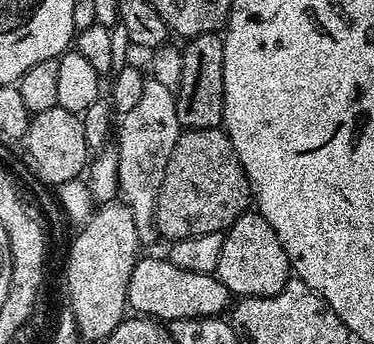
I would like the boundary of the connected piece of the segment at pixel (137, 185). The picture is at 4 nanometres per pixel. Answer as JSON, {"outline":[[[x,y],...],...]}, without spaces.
{"outline":[[[146,79],[139,103],[120,117],[115,132],[119,196],[135,218],[135,230],[142,245],[149,246],[152,240],[158,239],[155,224],[157,199],[163,186],[163,174],[167,174],[167,162],[171,162],[171,150],[175,150],[175,142],[181,137],[182,131],[177,117],[176,95],[167,90],[162,82]]]}

